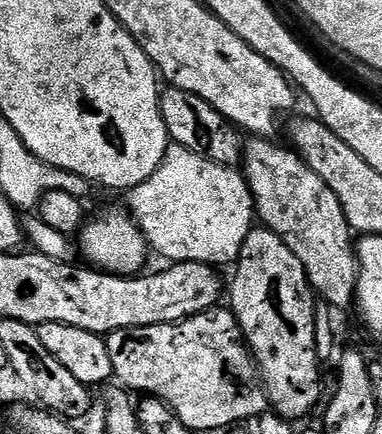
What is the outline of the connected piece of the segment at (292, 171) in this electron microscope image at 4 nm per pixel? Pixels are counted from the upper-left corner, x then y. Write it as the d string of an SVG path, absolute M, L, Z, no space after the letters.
M249 138L243 144L243 175L253 195L256 215L264 227L279 234L283 242L291 246L291 254L303 262L309 284L324 303L333 310L352 309L357 295L357 249L355 233L343 214L343 206L339 206L339 198L331 194L327 182L323 182L323 178L319 178L319 174L315 174L315 170L311 170L292 147L280 148L273 142L269 138Z

